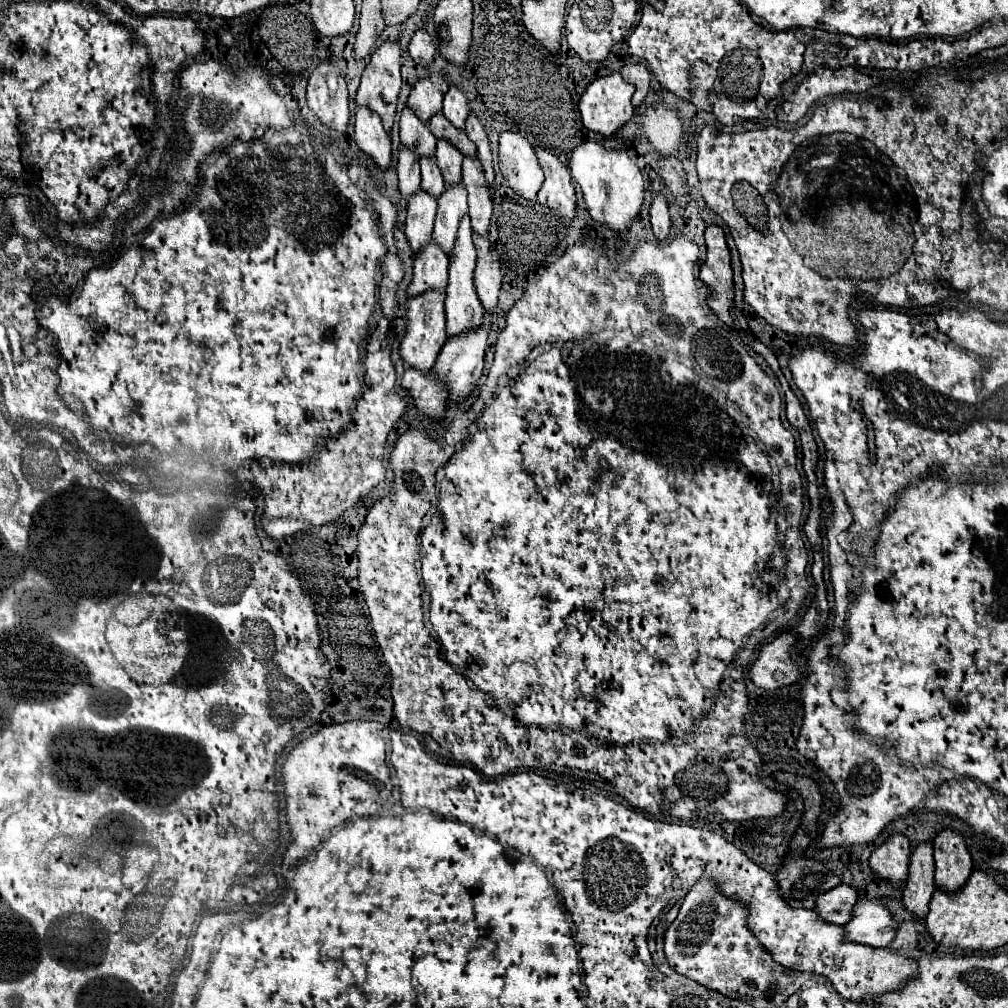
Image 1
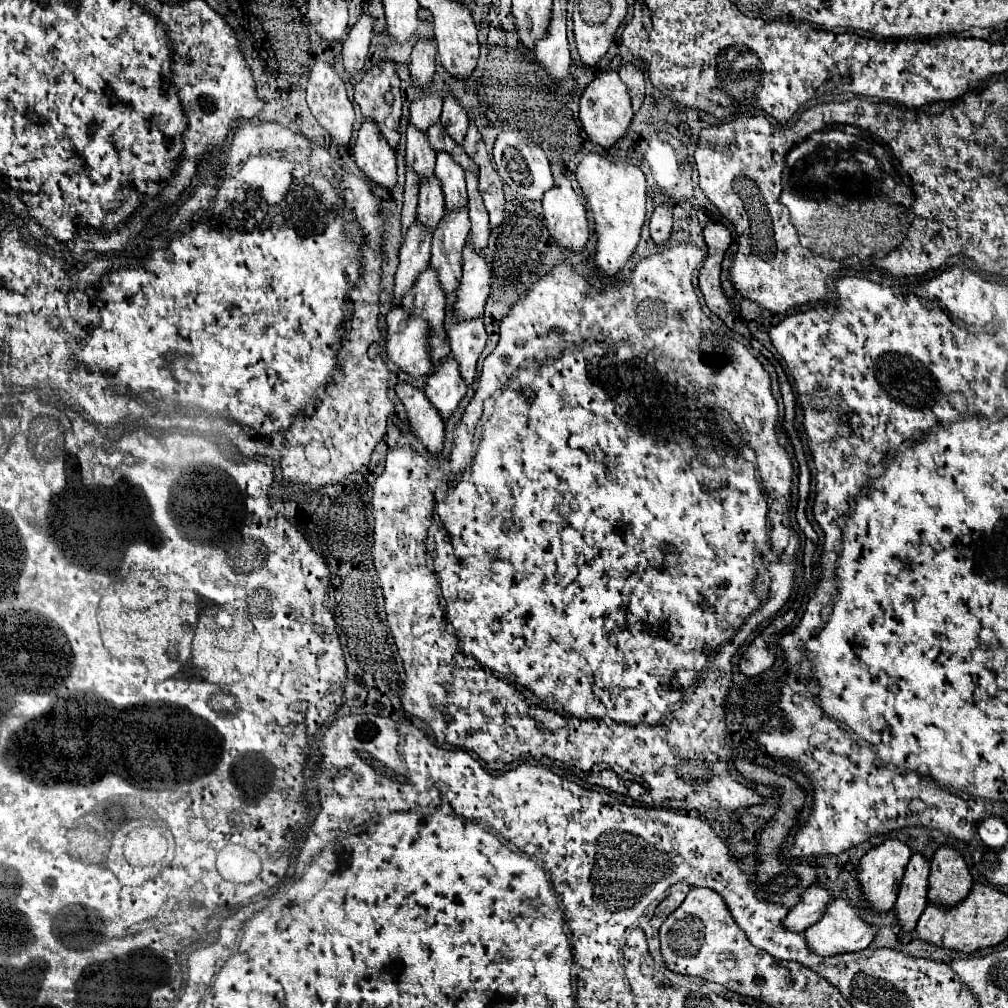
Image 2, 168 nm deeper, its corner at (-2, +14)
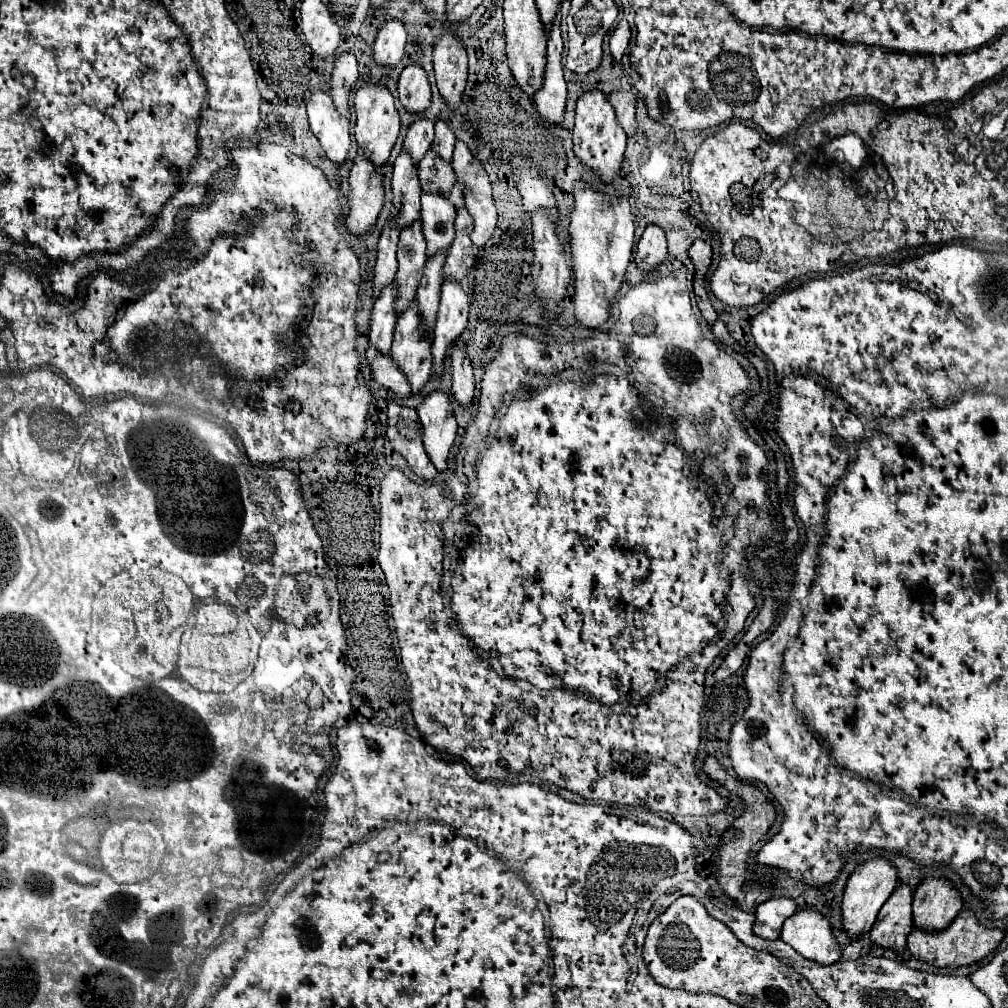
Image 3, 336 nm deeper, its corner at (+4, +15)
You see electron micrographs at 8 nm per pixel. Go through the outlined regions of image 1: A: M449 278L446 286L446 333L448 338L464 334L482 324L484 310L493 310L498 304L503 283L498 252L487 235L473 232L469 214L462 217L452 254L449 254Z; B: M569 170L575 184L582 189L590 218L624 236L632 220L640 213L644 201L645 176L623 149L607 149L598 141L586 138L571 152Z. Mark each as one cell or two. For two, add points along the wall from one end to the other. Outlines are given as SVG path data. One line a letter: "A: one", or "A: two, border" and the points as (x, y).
A: two, border (473, 232), (471, 238), (476, 251), (473, 285), (484, 309)
B: one

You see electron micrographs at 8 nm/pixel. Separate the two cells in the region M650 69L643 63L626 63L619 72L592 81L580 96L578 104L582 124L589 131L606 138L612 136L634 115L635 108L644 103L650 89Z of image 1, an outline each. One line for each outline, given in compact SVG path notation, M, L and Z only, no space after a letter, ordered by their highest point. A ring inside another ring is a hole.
M626 63L620 66L619 73L623 80L631 83L635 88L634 96L632 96L632 106L638 108L644 103L645 97L650 89L650 69L643 63Z
M619 72L596 78L586 87L578 104L584 128L599 133L606 138L618 132L618 129L634 115L635 107L632 106L631 102L634 92L635 88L631 86L631 83L623 80Z

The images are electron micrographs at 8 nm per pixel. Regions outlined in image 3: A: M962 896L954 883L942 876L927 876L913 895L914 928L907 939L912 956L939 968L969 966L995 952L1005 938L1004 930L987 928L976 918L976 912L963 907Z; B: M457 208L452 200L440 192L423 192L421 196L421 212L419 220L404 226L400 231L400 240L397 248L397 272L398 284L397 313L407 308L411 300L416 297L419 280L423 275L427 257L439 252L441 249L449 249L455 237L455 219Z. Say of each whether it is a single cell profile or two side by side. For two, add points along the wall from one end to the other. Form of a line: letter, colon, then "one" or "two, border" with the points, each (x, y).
A: two, border (963, 907), (951, 922), (942, 929), (929, 931), (917, 926), (915, 927)
B: two, border (419, 219), (422, 222), (422, 233), (425, 238), (427, 256)

